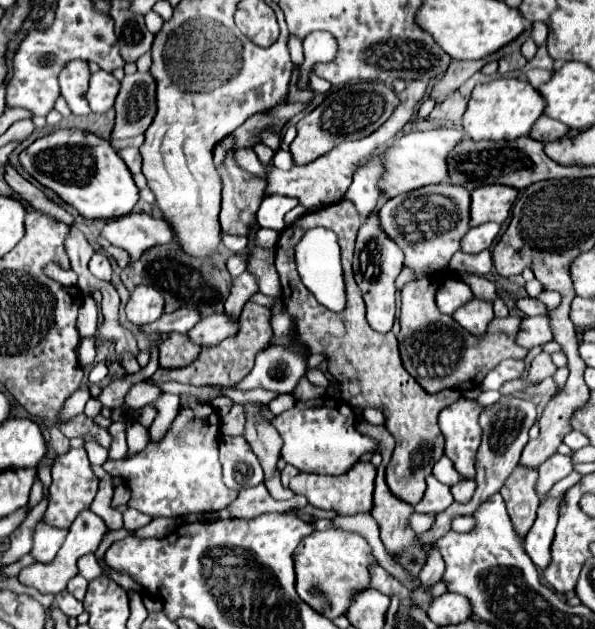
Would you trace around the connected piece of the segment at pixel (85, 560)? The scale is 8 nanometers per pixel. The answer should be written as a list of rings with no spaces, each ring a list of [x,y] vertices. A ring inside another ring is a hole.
[[[89,554],[89,556],[81,556],[81,560],[77,560],[77,570],[79,574],[85,578],[85,580],[93,580],[97,576],[103,574],[101,566],[97,564],[97,558],[94,554]]]

